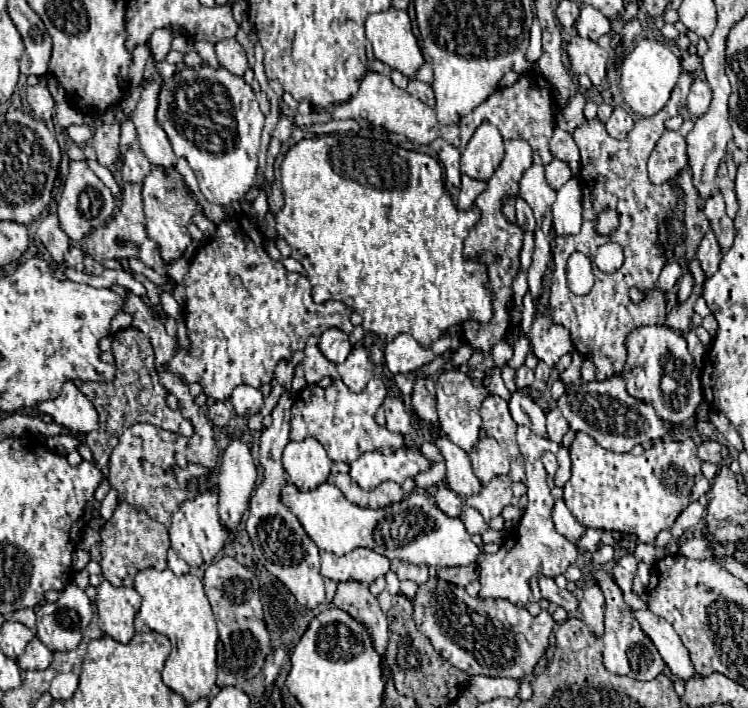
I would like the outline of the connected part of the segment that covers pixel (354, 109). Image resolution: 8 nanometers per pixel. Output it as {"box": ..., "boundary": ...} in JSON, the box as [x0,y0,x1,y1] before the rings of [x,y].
{"box":[331,72,461,148],"boundary":[[[367,72],[365,78],[359,84],[359,90],[357,90],[355,96],[351,96],[343,104],[333,104],[331,106],[331,116],[337,118],[337,120],[347,120],[347,118],[359,120],[359,118],[365,118],[365,120],[369,120],[375,126],[383,126],[389,132],[397,132],[397,134],[407,136],[415,144],[431,144],[435,138],[443,138],[443,140],[447,140],[449,144],[457,146],[457,148],[461,144],[461,130],[459,130],[457,124],[451,124],[451,126],[439,124],[437,118],[435,118],[435,110],[425,106],[421,100],[413,98],[409,92],[397,88],[391,82],[389,74]]]}

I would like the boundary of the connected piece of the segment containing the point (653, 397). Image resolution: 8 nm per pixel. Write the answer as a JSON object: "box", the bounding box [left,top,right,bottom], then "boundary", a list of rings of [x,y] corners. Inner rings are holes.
{"box":[621,326,703,424],"boundary":[[[643,326],[627,336],[627,350],[629,356],[621,376],[631,396],[651,402],[657,416],[673,424],[683,424],[689,416],[695,414],[695,408],[703,400],[703,392],[699,382],[699,370],[687,350],[683,334],[675,332],[669,326]],[[665,376],[671,378],[671,394],[661,390],[661,378]]]}

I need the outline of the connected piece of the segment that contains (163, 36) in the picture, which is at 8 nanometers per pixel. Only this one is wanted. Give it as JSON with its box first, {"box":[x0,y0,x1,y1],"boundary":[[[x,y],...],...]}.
{"box":[149,28,173,62],"boundary":[[[159,28],[159,30],[153,32],[153,36],[149,40],[149,48],[155,54],[157,62],[167,56],[167,52],[171,48],[171,40],[173,40],[173,36],[171,36],[171,32],[167,28]]]}

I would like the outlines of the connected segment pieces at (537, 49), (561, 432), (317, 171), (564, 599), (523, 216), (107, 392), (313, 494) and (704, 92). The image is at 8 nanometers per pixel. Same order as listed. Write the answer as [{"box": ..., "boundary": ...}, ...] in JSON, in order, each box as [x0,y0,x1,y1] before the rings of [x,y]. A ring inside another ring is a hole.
[{"box":[527,20,541,62],"boundary":[[[535,20],[531,26],[531,44],[527,48],[527,60],[537,62],[541,58],[541,26]]]},{"box":[547,408,569,444],"boundary":[[[553,408],[551,412],[547,412],[547,432],[549,432],[549,440],[561,444],[561,438],[565,436],[567,430],[569,430],[569,424],[563,418],[563,414],[559,412],[559,408]]]},{"box":[277,134,493,346],"boundary":[[[325,134],[315,138],[303,138],[295,146],[289,148],[281,162],[281,182],[283,182],[283,196],[285,204],[277,212],[277,234],[289,244],[291,258],[299,260],[303,268],[307,270],[307,278],[313,286],[313,300],[317,304],[339,300],[347,304],[351,310],[363,316],[363,330],[375,332],[381,340],[391,342],[397,334],[411,334],[421,346],[431,346],[449,326],[459,326],[465,320],[477,320],[477,322],[489,322],[493,316],[491,308],[491,292],[487,290],[487,266],[467,260],[463,256],[463,240],[467,238],[467,232],[477,224],[479,210],[473,206],[467,212],[457,210],[457,206],[451,202],[449,194],[443,186],[443,170],[435,158],[429,154],[403,150],[389,140],[375,140],[375,138],[363,138],[363,136],[347,136],[347,134]]]},{"box":[539,576,577,612],"boundary":[[[541,576],[539,586],[541,586],[541,594],[543,594],[543,598],[547,598],[549,602],[553,602],[553,604],[565,608],[567,612],[575,612],[575,610],[577,610],[577,598],[575,598],[569,590],[559,588],[559,586],[555,584],[553,578],[549,578],[549,576]]]},{"box":[515,196,535,232],"boundary":[[[517,196],[517,200],[515,200],[517,204],[517,224],[519,224],[519,228],[523,228],[523,230],[527,230],[527,232],[533,232],[535,230],[535,218],[533,218],[533,210],[529,208],[529,204],[525,204],[525,200],[521,200],[519,196]]]},{"box":[81,328,193,474],"boundary":[[[125,328],[115,334],[113,342],[113,354],[115,354],[115,364],[117,364],[117,378],[113,382],[83,382],[81,392],[93,402],[95,410],[99,412],[99,430],[89,432],[85,442],[91,448],[97,468],[107,474],[107,464],[111,450],[117,446],[117,440],[121,432],[137,422],[149,422],[157,428],[177,432],[183,436],[193,434],[193,426],[181,416],[179,410],[171,410],[165,404],[167,390],[159,384],[159,376],[155,370],[155,356],[149,338],[139,330],[139,328]],[[121,334],[121,340],[117,338]]]},{"box":[281,482,481,566],"boundary":[[[285,482],[281,488],[281,502],[297,516],[307,536],[317,544],[319,550],[343,556],[359,546],[371,548],[389,560],[407,560],[417,566],[469,566],[477,560],[481,550],[473,544],[469,532],[459,518],[443,514],[429,498],[421,492],[411,492],[399,504],[391,504],[379,510],[359,508],[351,504],[343,492],[323,482],[315,490],[299,490],[295,484]]]},{"box":[687,78,711,118],"boundary":[[[695,78],[693,84],[691,84],[691,90],[689,90],[689,96],[687,96],[689,112],[695,118],[699,118],[699,116],[703,116],[707,112],[709,104],[711,104],[711,88],[709,88],[709,84],[705,80],[701,80],[701,78]]]}]

